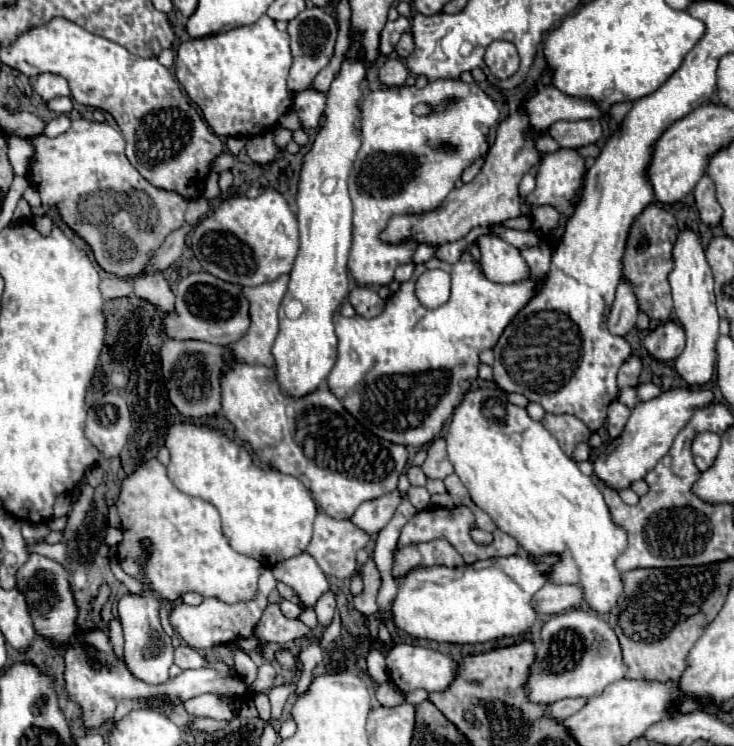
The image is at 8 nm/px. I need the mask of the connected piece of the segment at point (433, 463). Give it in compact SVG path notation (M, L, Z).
M436 438L428 448L428 458L422 464L422 470L428 478L446 478L454 474L454 468L446 456L446 440Z

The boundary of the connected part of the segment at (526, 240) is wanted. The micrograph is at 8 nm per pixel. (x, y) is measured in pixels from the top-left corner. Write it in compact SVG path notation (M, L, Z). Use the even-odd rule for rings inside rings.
M492 224L490 226L490 232L494 236L500 236L504 242L508 242L508 244L512 244L516 248L526 248L526 246L536 246L538 244L538 238L532 234L532 230L520 232L520 230L504 228L502 224Z

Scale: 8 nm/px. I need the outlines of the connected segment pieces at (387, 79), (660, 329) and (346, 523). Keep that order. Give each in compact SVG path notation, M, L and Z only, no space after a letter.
M390 58L380 68L380 80L386 86L400 86L400 84L406 82L406 78L408 78L408 68L406 68L406 64L402 60Z
M664 322L660 326L656 326L652 332L648 332L648 336L644 338L644 346L646 350L662 362L668 360L676 360L684 348L686 336L680 324L676 322Z
M318 512L314 520L314 534L306 548L306 552L318 562L324 574L334 578L350 578L358 564L356 564L356 552L362 550L370 542L370 534L362 532L358 526L354 526L350 520L334 520L322 512Z

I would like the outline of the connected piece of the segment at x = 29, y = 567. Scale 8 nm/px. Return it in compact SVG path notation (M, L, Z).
M32 554L26 564L16 572L16 588L22 588L22 596L26 596L26 604L30 604L30 618L34 620L36 634L46 638L52 648L64 648L64 690L68 700L76 702L82 710L82 724L86 730L94 730L110 722L116 704L120 700L150 700L158 698L170 702L174 698L186 702L194 696L212 692L220 698L240 698L248 694L248 686L238 682L236 678L224 680L216 670L198 668L198 670L182 670L176 678L168 678L166 684L146 684L138 680L128 668L126 662L120 660L114 650L110 636L102 628L82 630L78 626L78 606L74 600L74 592L68 582L68 570L40 554Z

